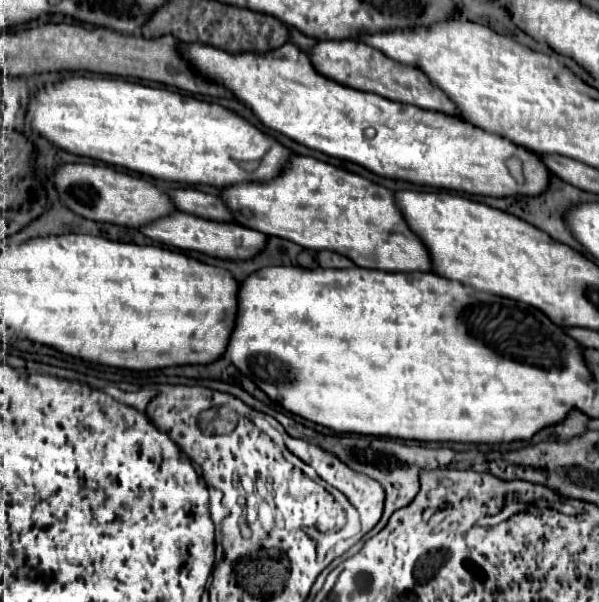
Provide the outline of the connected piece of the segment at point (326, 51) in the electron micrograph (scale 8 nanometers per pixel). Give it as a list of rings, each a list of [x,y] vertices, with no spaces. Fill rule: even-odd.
[[[321,40],[309,50],[309,58],[311,58],[317,72],[321,72],[323,76],[327,76],[331,80],[337,80],[343,86],[373,92],[373,94],[379,94],[383,98],[403,102],[403,104],[413,104],[413,106],[419,106],[425,110],[439,110],[445,114],[457,114],[457,108],[453,106],[453,102],[449,102],[449,98],[443,92],[439,92],[421,70],[401,66],[399,62],[393,62],[385,54],[381,54],[381,52],[361,44],[361,42]]]

